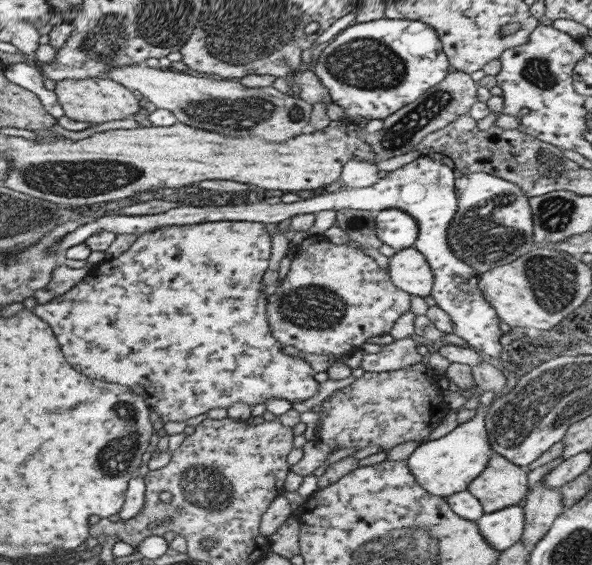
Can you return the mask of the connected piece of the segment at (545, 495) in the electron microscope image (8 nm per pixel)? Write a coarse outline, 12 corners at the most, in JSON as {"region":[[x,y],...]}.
{"region":[[534,484],[521,503],[532,549],[566,510],[559,488]]}

